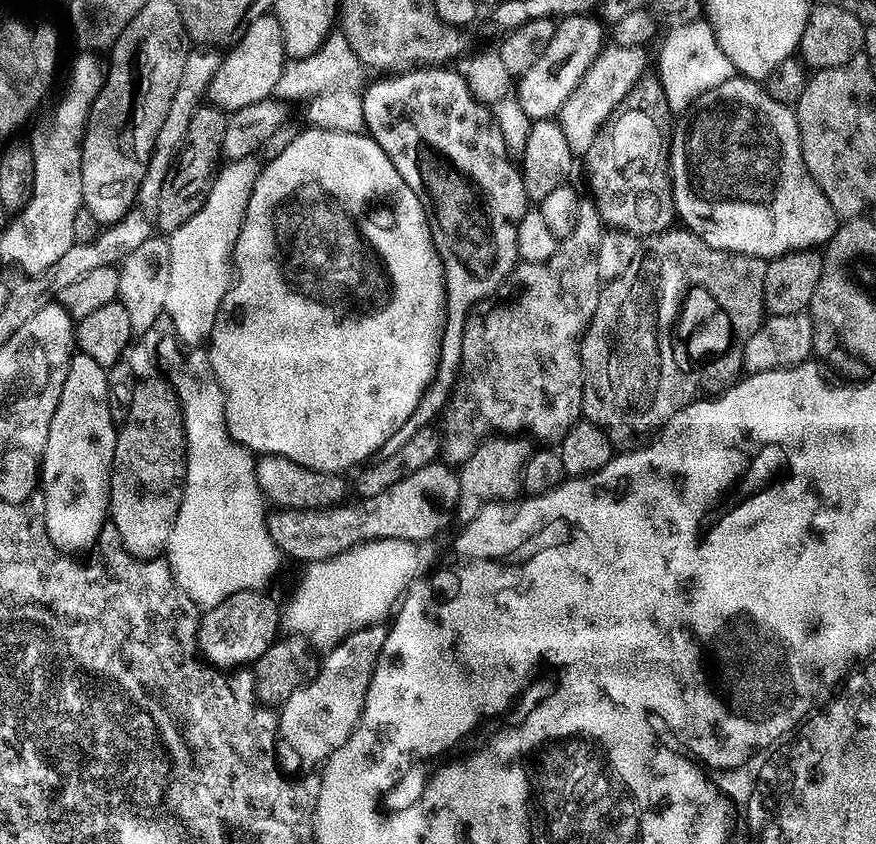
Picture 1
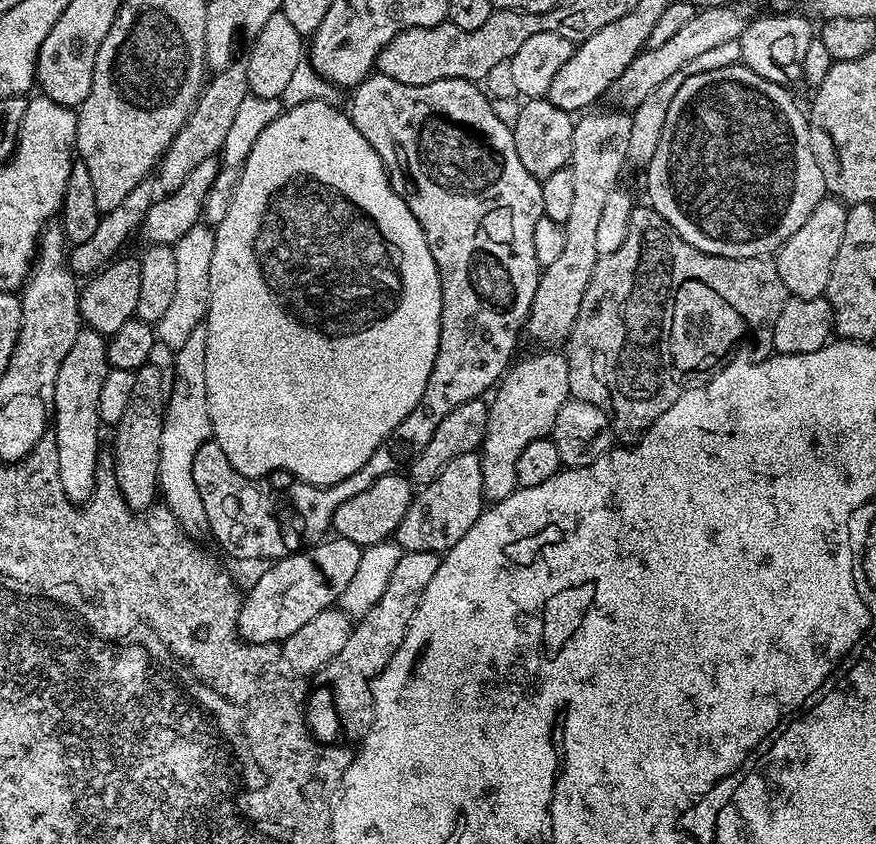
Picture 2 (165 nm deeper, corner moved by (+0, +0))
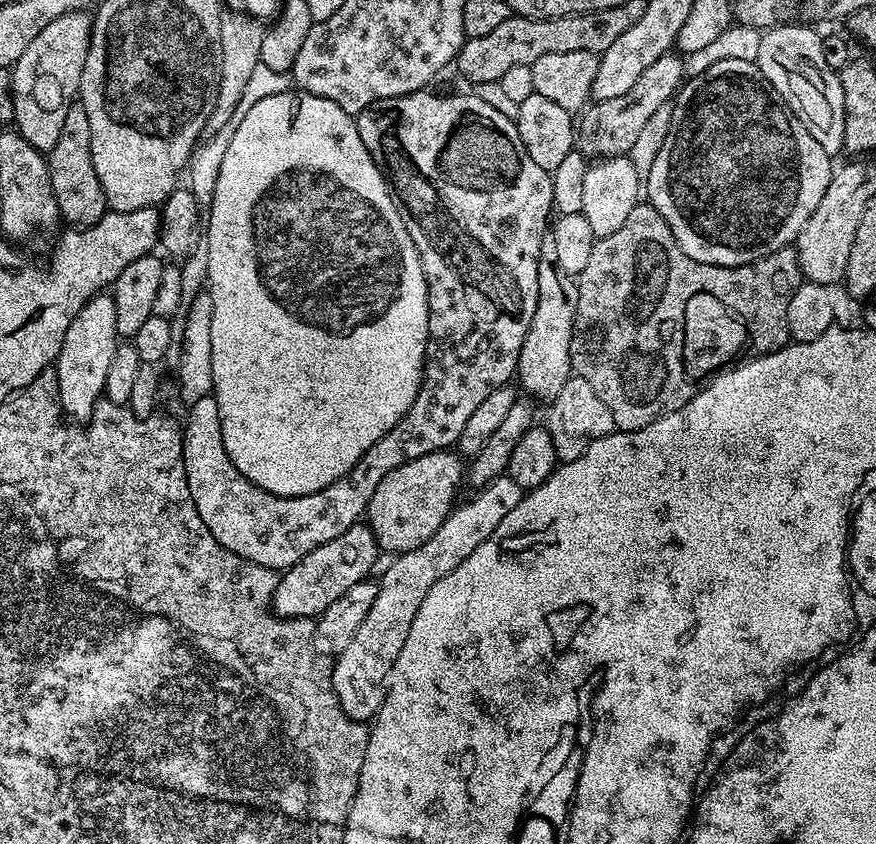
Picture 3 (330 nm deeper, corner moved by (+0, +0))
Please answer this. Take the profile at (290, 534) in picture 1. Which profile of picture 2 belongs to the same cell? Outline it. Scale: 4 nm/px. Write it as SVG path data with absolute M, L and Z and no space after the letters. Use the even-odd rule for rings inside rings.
M476 452L458 454L429 484L413 495L412 505L406 510L402 522L396 527L394 539L405 552L447 553L448 549L478 522L486 501L482 490L482 462Z

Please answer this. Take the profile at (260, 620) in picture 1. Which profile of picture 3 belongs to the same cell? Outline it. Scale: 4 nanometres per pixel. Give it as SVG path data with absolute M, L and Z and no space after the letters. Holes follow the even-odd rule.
M361 522L350 526L346 534L310 550L294 566L283 569L278 586L272 595L272 611L284 619L321 616L350 586L363 584L369 579L368 571L376 564L376 556L381 555L380 546L367 523Z

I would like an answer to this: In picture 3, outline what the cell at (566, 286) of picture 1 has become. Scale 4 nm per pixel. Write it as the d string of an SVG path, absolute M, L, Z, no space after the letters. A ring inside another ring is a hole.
M669 54L658 58L658 62L652 63L638 77L638 82L634 82L634 86L626 90L626 94L622 94L619 98L606 98L589 103L578 120L576 144L580 153L589 158L607 158L627 154L634 146L638 134L642 134L642 126L646 126L654 110L669 103L680 91L685 80L685 61L679 55Z

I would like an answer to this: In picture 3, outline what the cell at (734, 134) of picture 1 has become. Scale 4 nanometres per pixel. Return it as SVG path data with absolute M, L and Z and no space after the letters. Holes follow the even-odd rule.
M730 58L726 62L714 62L702 74L691 77L674 97L672 117L670 118L670 134L666 134L666 142L662 142L662 150L658 150L658 158L654 158L654 166L650 166L650 174L646 181L646 200L662 214L666 226L674 234L678 246L690 254L698 262L717 264L718 266L742 266L754 262L763 256L787 248L795 241L796 235L806 226L806 218L818 210L818 202L822 202L822 194L826 194L826 186L830 186L830 178L834 171L833 157L829 156L822 146L810 134L808 125L803 124L799 116L788 107L788 104L770 86L770 82L762 74L762 70L754 62L738 62L738 58Z

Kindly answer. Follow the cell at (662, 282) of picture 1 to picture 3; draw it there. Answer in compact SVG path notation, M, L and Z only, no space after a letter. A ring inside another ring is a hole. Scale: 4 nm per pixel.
M647 202L638 203L634 206L634 210L630 210L630 215L627 216L626 222L622 222L619 230L614 230L614 234L597 239L594 250L590 250L590 258L586 261L586 270L582 270L578 277L578 310L574 318L570 342L572 371L575 375L586 378L590 386L594 386L594 394L598 394L602 402L606 402L606 410L610 410L619 431L633 432L639 428L645 428L658 418L668 416L672 412L677 412L682 406L686 406L686 402L696 397L709 378L727 369L737 358L764 356L767 352L776 352L789 343L786 310L794 290L800 283L802 283L802 277L795 247L780 248L769 256L763 256L742 266L718 266L698 262L690 258L690 254L686 254L682 246L678 246L670 226L666 226L662 214L658 214L655 206Z

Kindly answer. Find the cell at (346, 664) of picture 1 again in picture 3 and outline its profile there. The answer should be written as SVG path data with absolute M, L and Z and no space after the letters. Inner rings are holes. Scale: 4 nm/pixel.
M505 474L493 478L475 495L464 505L461 503L453 507L446 522L442 522L442 526L438 526L434 535L422 542L418 550L399 553L393 559L396 561L385 570L384 577L379 577L380 589L374 598L374 606L370 606L370 614L366 614L362 626L358 626L358 634L354 634L350 646L335 657L332 666L332 688L342 710L351 720L371 722L376 719L384 701L384 690L388 687L388 675L398 654L402 654L406 634L410 634L410 622L414 622L414 614L418 614L422 598L430 594L430 586L434 586L434 582L470 558L470 554L474 554L474 550L494 534L498 522L502 522L518 502L522 502L526 492Z

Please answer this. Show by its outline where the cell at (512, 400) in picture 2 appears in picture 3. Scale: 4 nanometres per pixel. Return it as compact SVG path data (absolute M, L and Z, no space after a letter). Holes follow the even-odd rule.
M545 238L538 258L538 302L534 306L534 318L530 318L530 330L526 330L526 338L522 342L522 350L516 363L515 379L520 380L519 387L524 387L529 392L525 392L529 397L554 397L574 375L570 342L577 310L578 283L560 269L554 242Z

